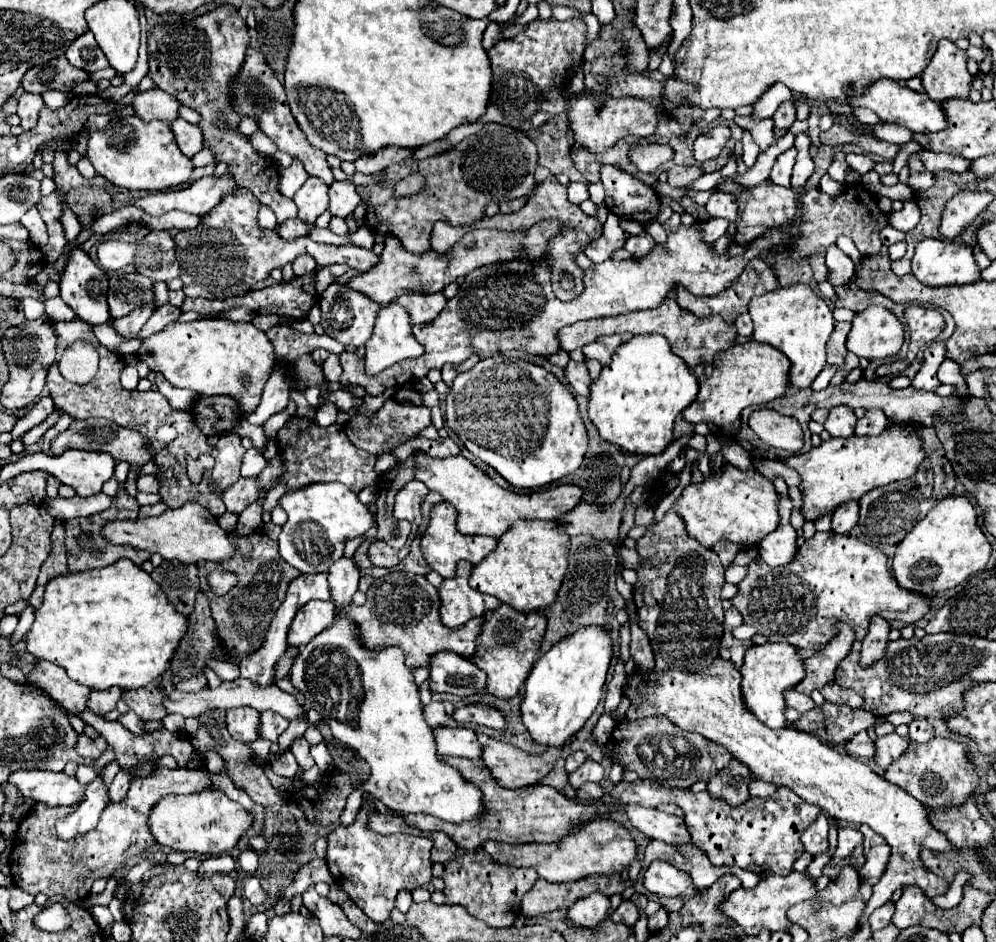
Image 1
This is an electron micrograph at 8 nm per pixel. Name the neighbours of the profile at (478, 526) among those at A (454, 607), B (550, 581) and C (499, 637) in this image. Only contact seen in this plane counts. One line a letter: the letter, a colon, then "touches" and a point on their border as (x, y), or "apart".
A: apart
B: touches (526, 519)
C: apart

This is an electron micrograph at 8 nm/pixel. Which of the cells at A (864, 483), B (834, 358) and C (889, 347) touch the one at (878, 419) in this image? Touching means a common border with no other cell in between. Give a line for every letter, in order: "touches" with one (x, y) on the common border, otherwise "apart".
A: touches (873, 436)
B: apart
C: apart

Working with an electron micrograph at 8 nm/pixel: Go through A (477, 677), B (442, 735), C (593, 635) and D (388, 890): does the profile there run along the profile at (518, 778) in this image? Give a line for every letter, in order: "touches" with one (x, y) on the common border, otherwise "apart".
A: apart
B: touches (480, 745)
C: touches (555, 748)
D: apart

